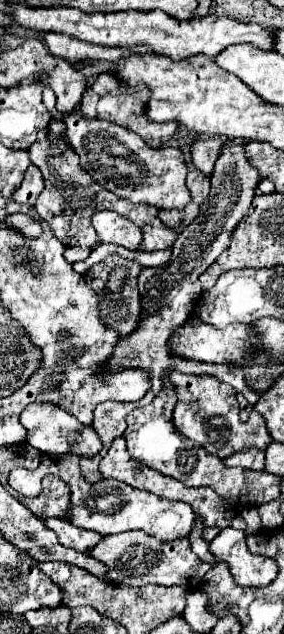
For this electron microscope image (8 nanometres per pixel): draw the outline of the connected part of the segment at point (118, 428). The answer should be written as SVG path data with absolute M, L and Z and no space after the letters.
M150 389L146 395L135 402L103 402L95 408L95 420L93 420L93 430L99 434L101 442L103 442L103 450L109 450L109 444L117 438L123 436L127 424L125 424L125 416L133 410L133 408L144 407L149 405L154 399L154 393Z

